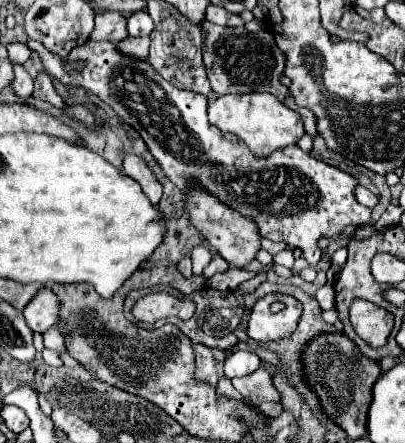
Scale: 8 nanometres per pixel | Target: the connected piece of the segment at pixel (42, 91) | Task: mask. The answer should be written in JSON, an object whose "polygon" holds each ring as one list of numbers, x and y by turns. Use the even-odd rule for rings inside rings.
{"polygon":[[38,72,38,76,34,78,34,96,42,98,42,100,48,100,54,106,64,106,62,98,56,94,56,90,52,86,52,80,46,72]]}

